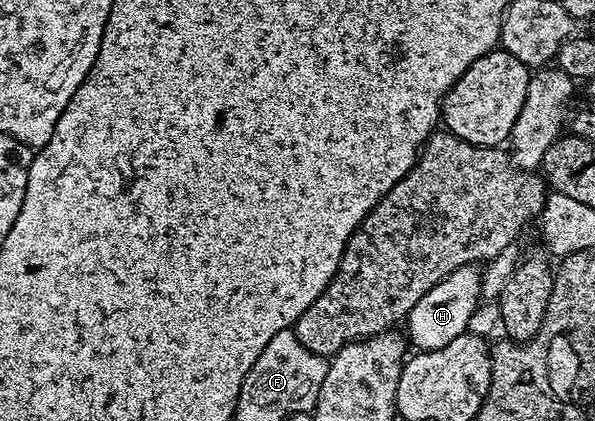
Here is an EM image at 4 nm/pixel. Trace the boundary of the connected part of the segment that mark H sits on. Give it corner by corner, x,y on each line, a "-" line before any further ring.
463,265
418,299
418,303
408,312
404,321
407,340
411,346
413,343
415,350
440,350
458,335
467,332
469,321
482,301
481,279
482,273
477,266

